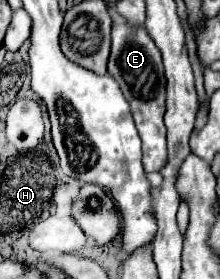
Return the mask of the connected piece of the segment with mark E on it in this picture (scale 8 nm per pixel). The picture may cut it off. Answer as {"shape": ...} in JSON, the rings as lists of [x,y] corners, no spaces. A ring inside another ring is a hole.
{"shape":[[[114,23],[112,27],[112,53],[108,61],[108,71],[120,85],[124,97],[130,103],[134,123],[138,135],[142,139],[142,153],[144,153],[144,169],[148,173],[160,171],[166,161],[166,127],[164,127],[164,105],[166,105],[166,77],[162,71],[162,57],[150,35],[144,27],[134,27],[128,23]]]}

